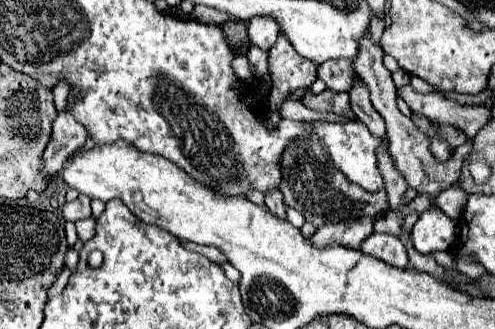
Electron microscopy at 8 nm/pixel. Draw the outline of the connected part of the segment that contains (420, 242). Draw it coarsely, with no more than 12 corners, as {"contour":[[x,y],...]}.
{"contour":[[440,209],[418,217],[410,237],[422,255],[452,251],[458,223]]}

